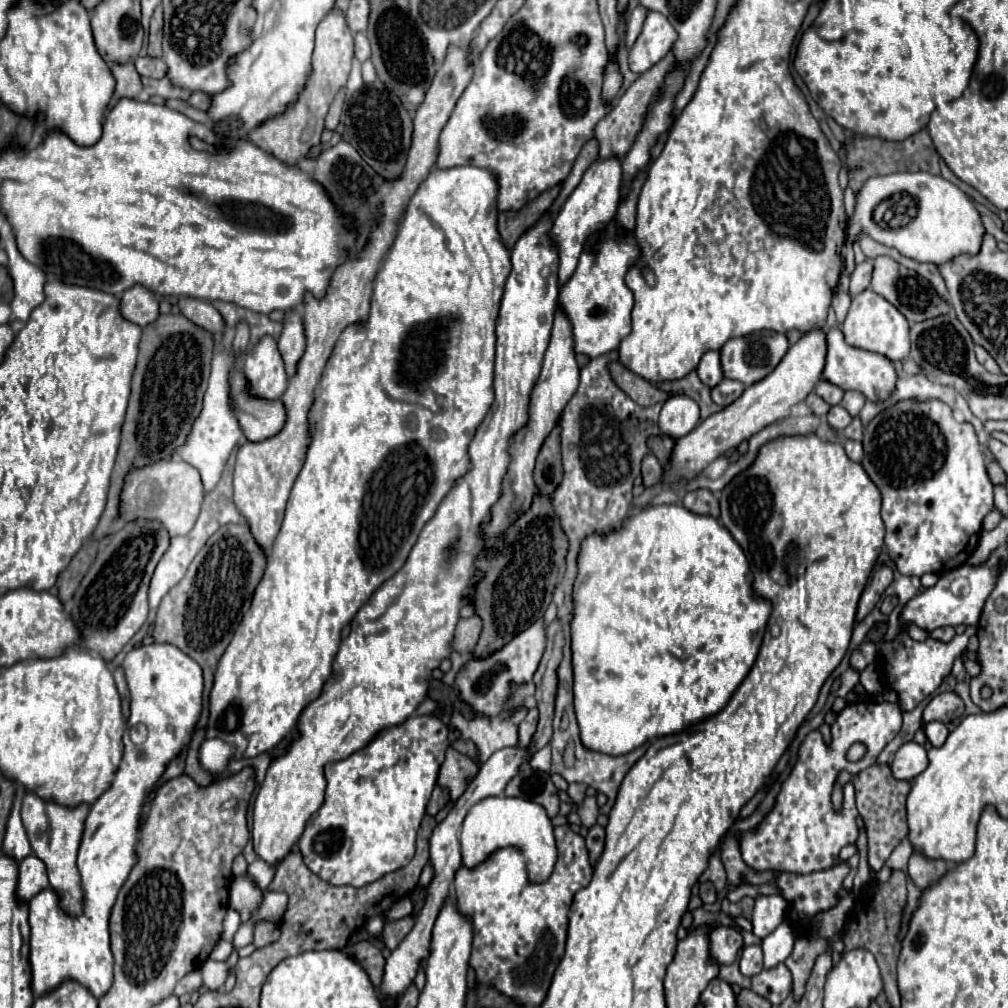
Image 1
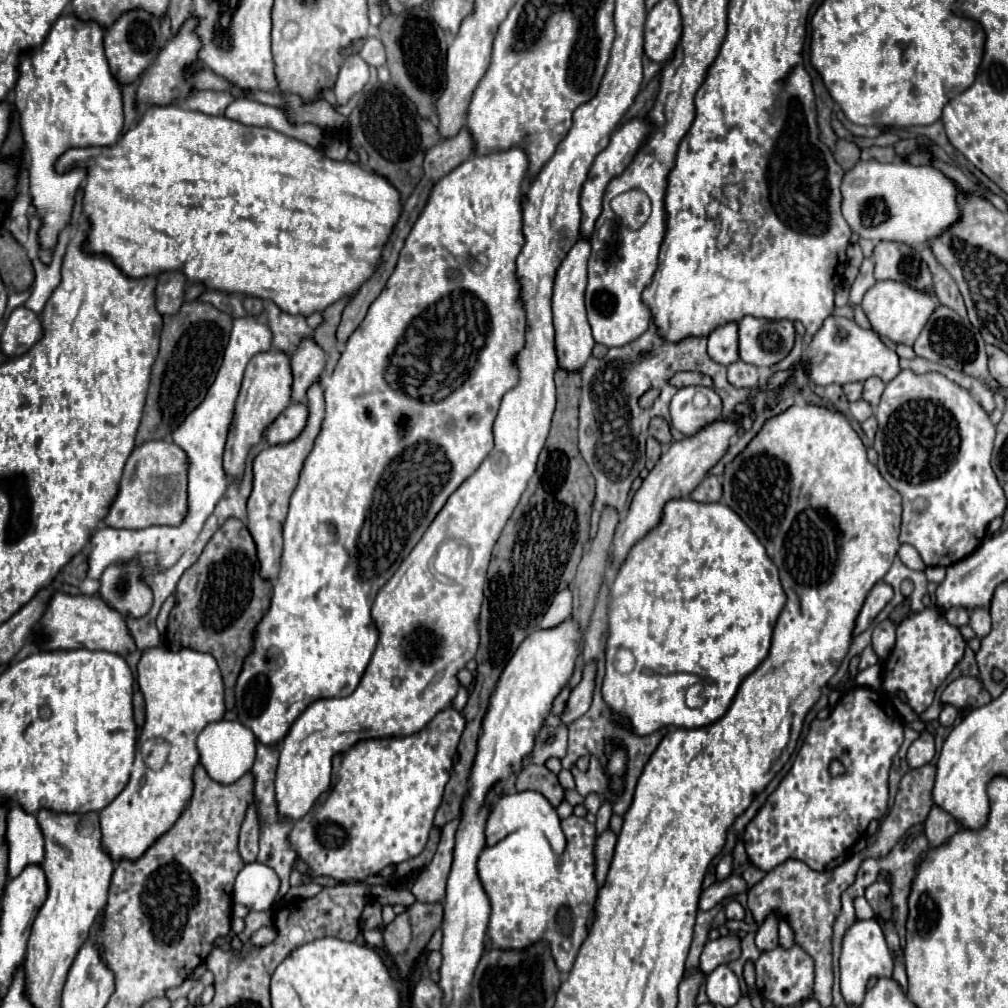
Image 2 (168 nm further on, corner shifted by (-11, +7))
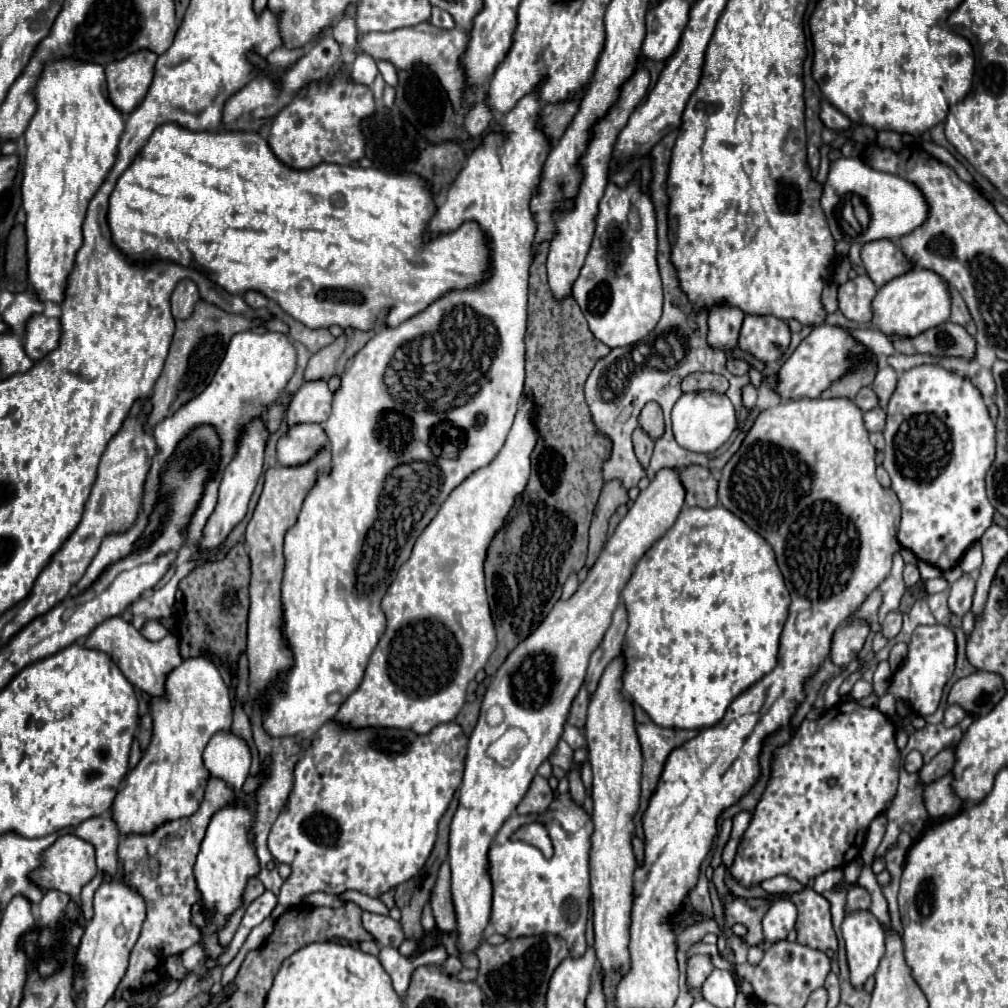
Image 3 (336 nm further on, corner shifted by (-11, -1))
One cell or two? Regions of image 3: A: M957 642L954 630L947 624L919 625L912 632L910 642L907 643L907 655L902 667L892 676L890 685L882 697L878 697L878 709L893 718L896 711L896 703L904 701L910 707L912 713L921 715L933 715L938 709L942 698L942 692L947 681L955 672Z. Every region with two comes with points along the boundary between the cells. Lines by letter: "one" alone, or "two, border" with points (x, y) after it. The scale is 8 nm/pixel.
A: one

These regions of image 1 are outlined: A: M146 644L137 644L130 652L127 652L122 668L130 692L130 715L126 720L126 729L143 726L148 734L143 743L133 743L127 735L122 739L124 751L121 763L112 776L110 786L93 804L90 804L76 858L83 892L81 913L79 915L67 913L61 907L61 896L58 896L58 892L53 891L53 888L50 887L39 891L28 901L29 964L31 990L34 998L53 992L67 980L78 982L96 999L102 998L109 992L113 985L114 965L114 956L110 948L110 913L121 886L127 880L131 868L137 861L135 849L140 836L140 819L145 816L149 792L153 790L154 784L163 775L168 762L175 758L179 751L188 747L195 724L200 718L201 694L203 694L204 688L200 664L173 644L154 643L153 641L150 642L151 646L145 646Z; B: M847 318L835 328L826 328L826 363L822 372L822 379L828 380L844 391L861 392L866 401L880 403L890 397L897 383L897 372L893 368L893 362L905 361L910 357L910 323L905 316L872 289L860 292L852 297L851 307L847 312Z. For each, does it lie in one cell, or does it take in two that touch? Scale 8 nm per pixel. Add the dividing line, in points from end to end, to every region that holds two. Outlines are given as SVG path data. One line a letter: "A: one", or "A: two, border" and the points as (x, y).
A: one
B: two, border (839, 325), (843, 338), (847, 343), (855, 347), (881, 353), (893, 361)

